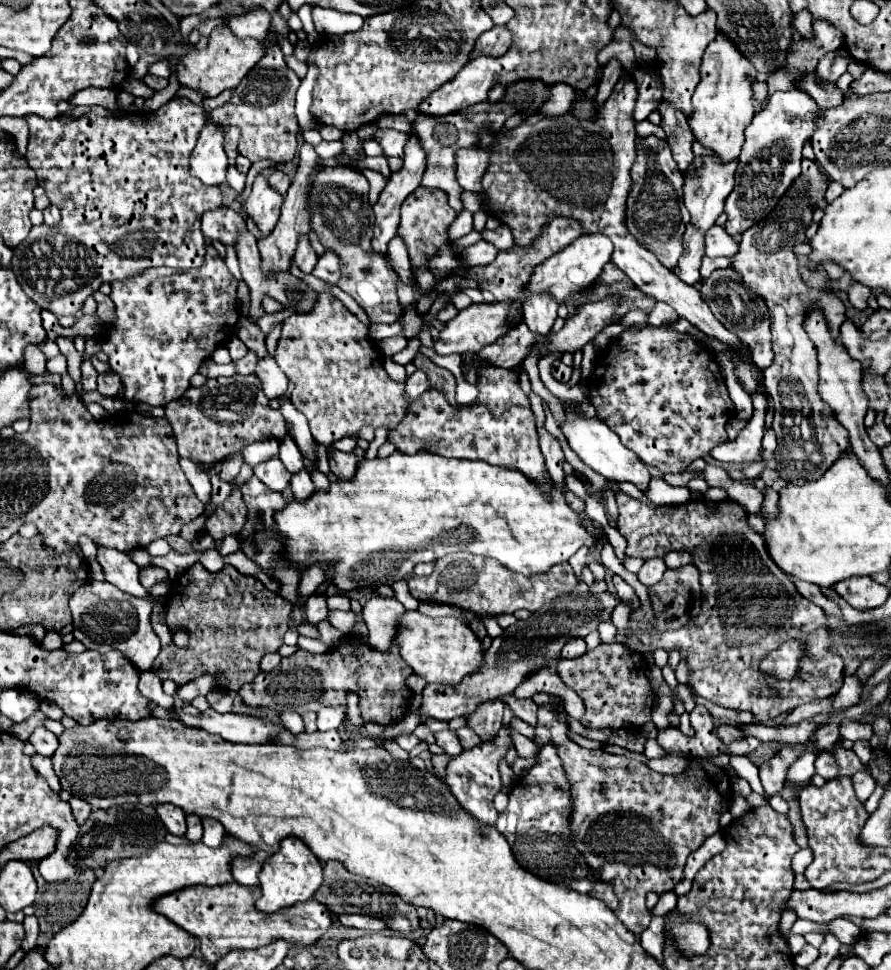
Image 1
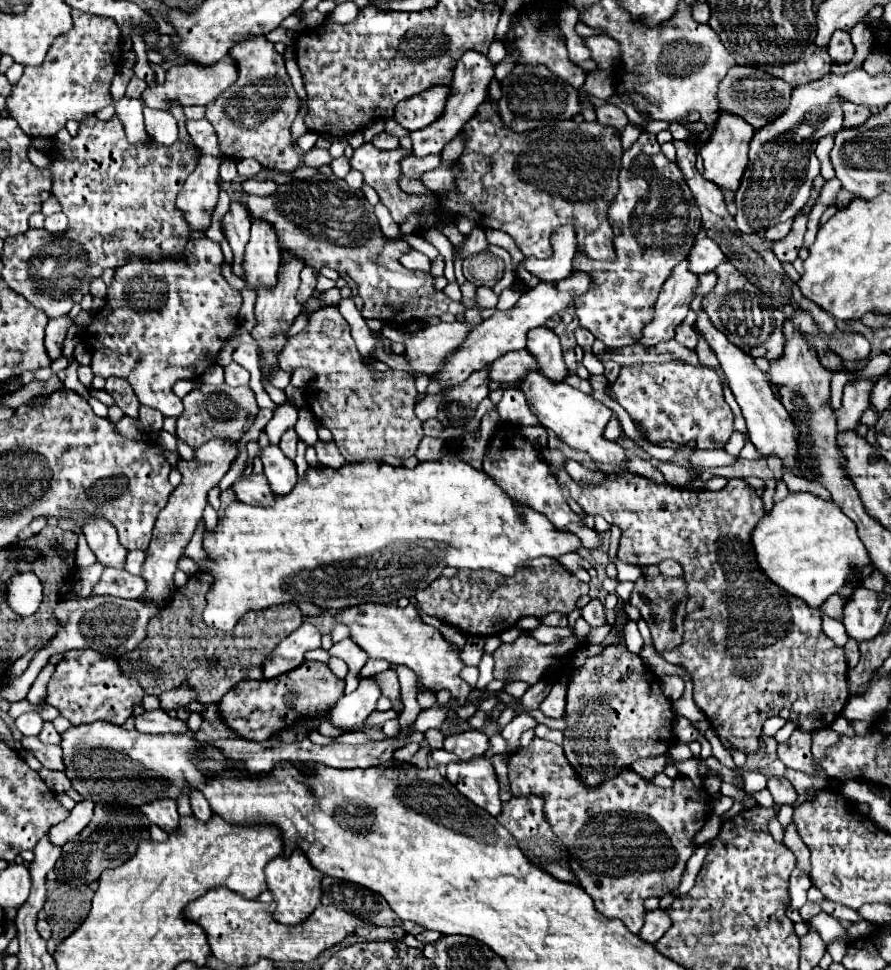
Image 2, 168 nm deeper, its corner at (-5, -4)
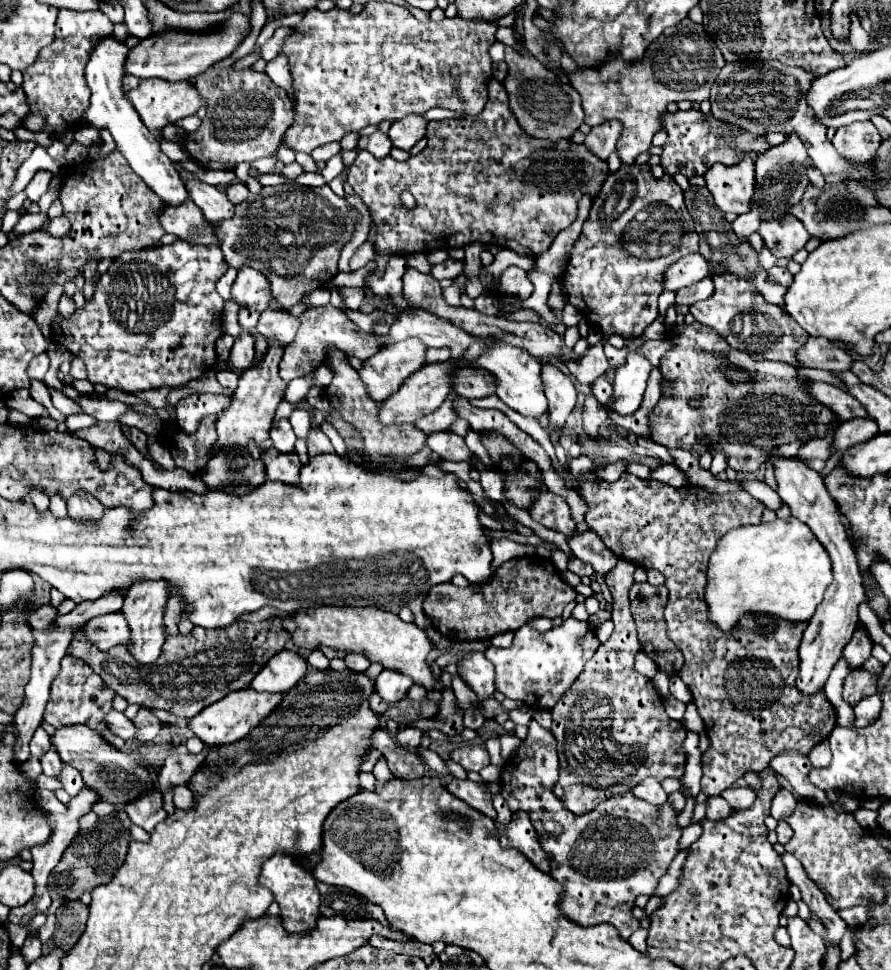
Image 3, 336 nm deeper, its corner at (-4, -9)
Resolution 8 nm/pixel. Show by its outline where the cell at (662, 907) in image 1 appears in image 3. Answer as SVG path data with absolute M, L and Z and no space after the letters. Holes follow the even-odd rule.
M638 928L636 932L634 932L634 936L630 936L628 938L628 942L638 950L638 952L646 952L646 936L648 936L648 932L646 932L646 928Z

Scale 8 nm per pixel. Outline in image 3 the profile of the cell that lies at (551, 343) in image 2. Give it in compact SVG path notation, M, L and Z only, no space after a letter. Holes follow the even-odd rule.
M542 362L542 382L544 382L544 394L548 398L548 408L550 408L550 428L558 430L564 426L568 414L574 410L576 404L576 388L574 380L560 372L550 362Z

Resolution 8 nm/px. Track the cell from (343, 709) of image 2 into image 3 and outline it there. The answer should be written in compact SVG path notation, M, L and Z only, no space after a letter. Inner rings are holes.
M382 670L380 676L374 680L374 688L378 692L378 696L384 702L398 702L406 696L408 688L412 686L408 676L402 676L398 672L392 670Z

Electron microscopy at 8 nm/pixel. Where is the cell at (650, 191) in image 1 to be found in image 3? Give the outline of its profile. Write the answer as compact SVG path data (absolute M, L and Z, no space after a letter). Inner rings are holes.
M622 164L618 172L610 174L602 184L598 200L594 200L582 236L574 244L566 272L562 276L568 302L602 332L602 344L608 344L612 334L622 338L640 336L658 314L658 296L662 292L662 272L682 256L698 252L698 234L694 220L684 204L682 188L672 176L654 178L648 164Z

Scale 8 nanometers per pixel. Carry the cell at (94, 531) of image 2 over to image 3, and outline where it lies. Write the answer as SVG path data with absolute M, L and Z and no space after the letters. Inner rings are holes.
M76 492L74 496L70 496L66 506L68 506L68 516L72 516L78 522L94 522L102 520L104 516L104 506L86 492Z

